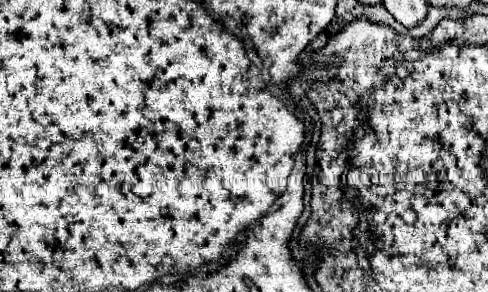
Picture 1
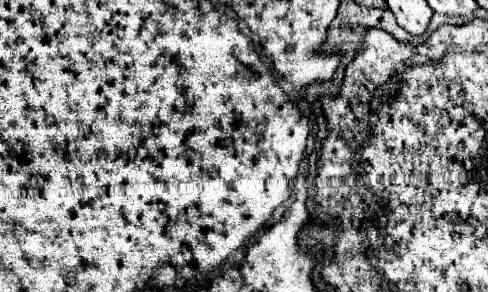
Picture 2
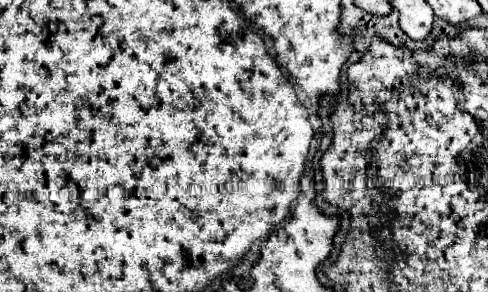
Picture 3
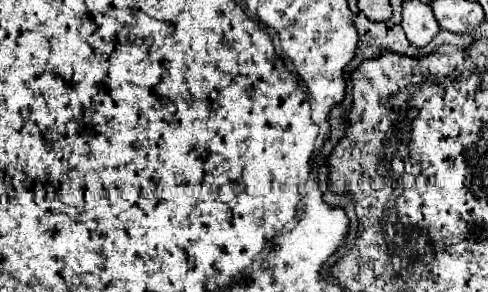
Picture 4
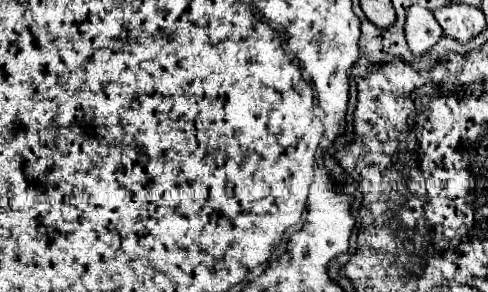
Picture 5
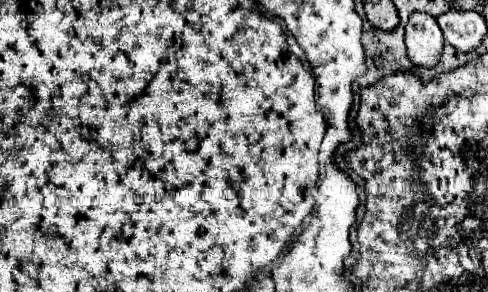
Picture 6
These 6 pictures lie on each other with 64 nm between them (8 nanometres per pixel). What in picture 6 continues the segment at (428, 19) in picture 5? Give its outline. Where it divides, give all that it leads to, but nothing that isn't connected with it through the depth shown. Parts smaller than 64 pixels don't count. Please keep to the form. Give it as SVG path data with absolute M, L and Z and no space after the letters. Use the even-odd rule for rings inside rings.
M412 12L412 18L406 24L408 58L416 66L432 68L438 64L442 46L444 46L444 38L436 18L424 12Z

